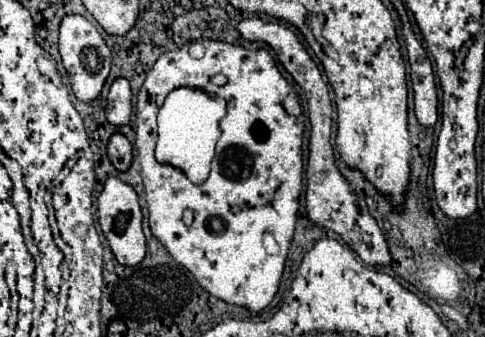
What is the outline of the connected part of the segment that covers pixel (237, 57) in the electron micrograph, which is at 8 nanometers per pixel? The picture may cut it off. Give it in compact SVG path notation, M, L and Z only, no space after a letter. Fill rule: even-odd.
M203 39L180 47L176 51L162 53L150 69L146 81L140 87L136 103L136 149L141 164L143 186L146 189L146 205L150 211L150 229L154 237L168 249L168 253L188 269L200 287L210 295L246 307L250 311L262 311L278 291L284 261L294 235L296 215L300 206L303 186L304 163L302 158L302 133L304 123L298 117L288 117L282 103L292 91L292 85L282 77L272 55L267 49L244 49L226 41ZM178 87L202 89L214 97L226 101L228 113L220 121L222 137L216 145L216 157L206 181L194 185L184 171L156 161L157 115L166 95ZM184 209L194 211L194 223L188 227L182 221Z

